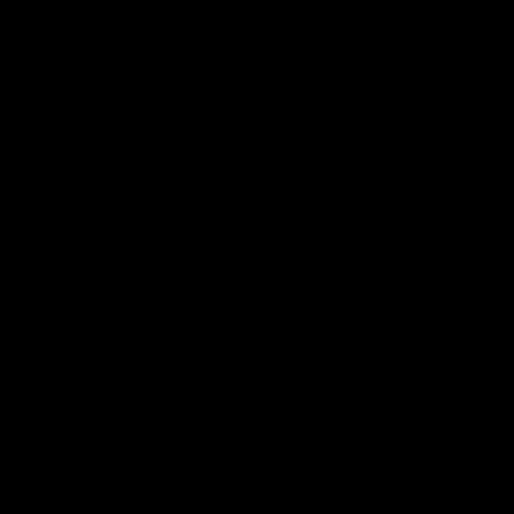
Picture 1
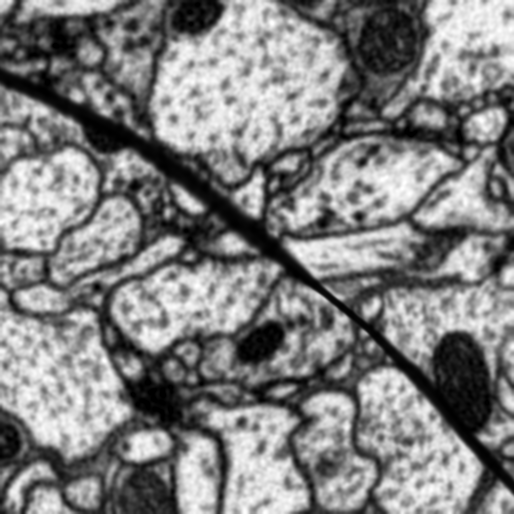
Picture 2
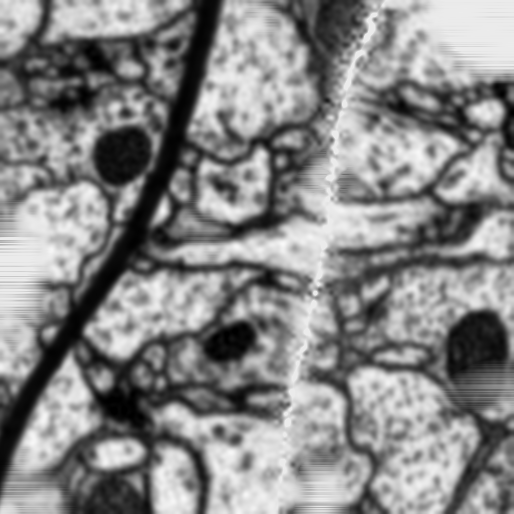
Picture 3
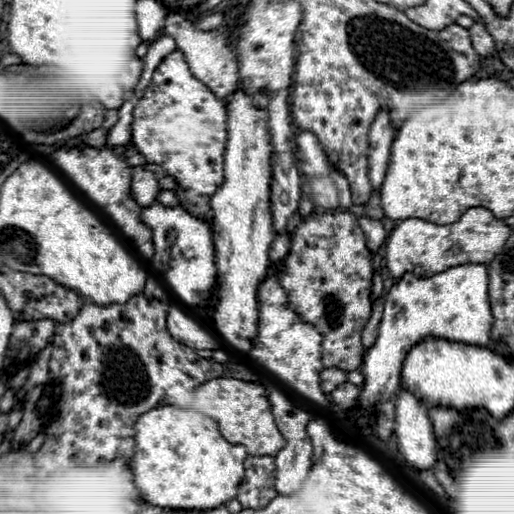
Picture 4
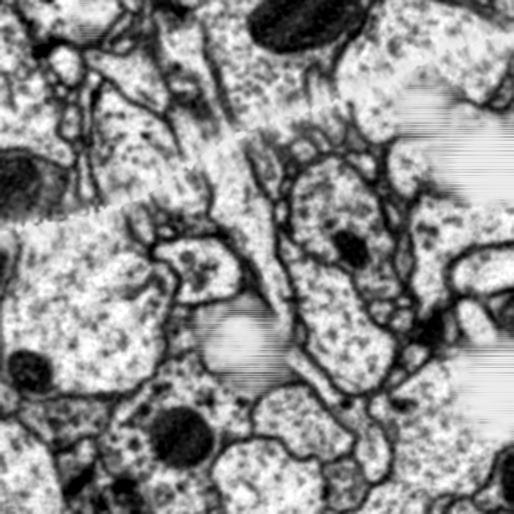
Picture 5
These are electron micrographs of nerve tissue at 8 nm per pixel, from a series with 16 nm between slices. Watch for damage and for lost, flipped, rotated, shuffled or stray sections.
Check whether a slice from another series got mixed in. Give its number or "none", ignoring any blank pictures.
none

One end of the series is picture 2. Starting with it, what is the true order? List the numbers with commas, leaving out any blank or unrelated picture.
2, 3, 5, 4

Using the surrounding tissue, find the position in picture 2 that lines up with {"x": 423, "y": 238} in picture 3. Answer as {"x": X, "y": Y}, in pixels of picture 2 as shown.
{"x": 401, "y": 263}

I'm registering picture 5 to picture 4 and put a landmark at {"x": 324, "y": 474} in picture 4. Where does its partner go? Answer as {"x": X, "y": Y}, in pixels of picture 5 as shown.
{"x": 406, "y": 448}

